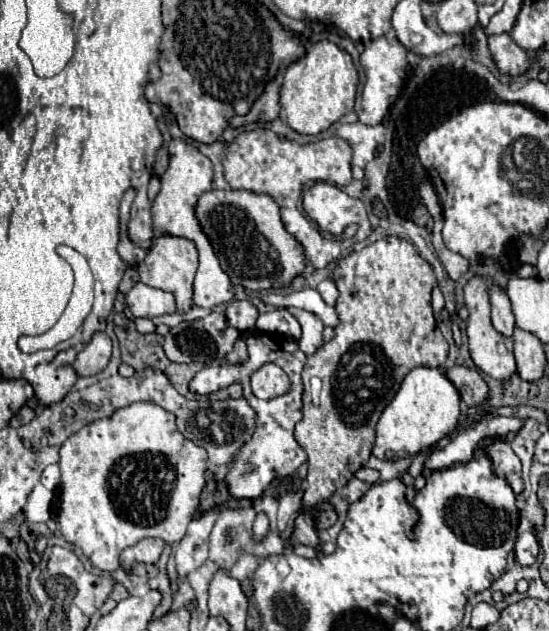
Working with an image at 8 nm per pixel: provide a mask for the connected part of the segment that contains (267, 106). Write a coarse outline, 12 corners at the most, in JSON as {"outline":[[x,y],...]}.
{"outline":[[271,79],[247,115],[231,127],[273,121],[279,115],[279,81]]}

